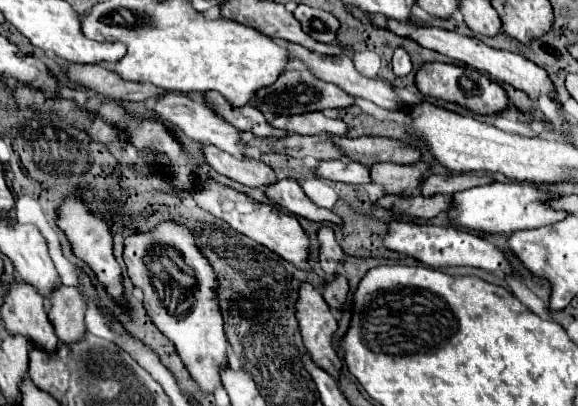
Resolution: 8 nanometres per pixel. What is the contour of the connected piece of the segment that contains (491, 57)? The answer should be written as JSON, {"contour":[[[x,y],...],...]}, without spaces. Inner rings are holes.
{"contour":[[[368,16],[372,24],[380,26],[380,28],[390,28],[392,32],[396,32],[398,36],[410,36],[412,40],[416,40],[420,46],[424,48],[430,48],[430,50],[436,50],[452,60],[458,60],[462,64],[468,64],[480,72],[486,72],[490,78],[494,80],[500,80],[500,82],[506,82],[510,86],[514,86],[516,90],[522,90],[526,92],[532,100],[538,100],[542,94],[548,94],[548,96],[554,96],[556,94],[556,88],[550,80],[550,76],[546,74],[544,68],[540,68],[538,64],[530,62],[528,58],[520,56],[520,54],[514,54],[514,52],[504,52],[504,50],[496,50],[496,48],[490,48],[486,46],[484,42],[480,42],[478,38],[468,38],[468,36],[460,36],[456,32],[448,32],[448,30],[442,30],[442,28],[428,28],[428,26],[416,26],[412,22],[396,22],[396,20],[386,20],[384,16]]]}

